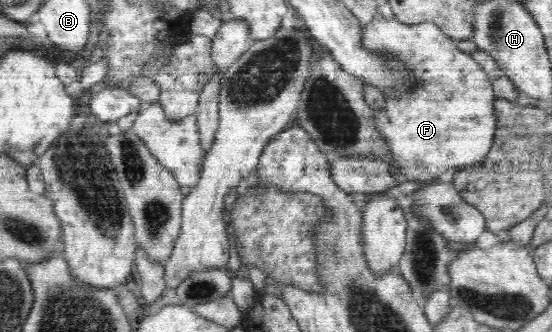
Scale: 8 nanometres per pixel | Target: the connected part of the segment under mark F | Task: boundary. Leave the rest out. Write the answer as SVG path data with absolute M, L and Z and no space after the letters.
M378 16L364 27L361 42L368 50L397 55L420 79L412 93L402 93L401 97L383 95L384 104L373 112L373 122L376 122L377 130L381 131L382 137L389 144L394 163L402 168L402 178L406 181L437 179L448 171L459 171L466 165L477 165L484 160L491 150L494 129L497 128L496 110L493 107L497 95L494 94L488 74L470 54L458 49L457 41L431 22L407 25L396 18Z

